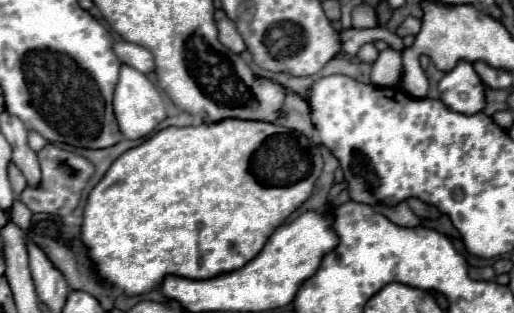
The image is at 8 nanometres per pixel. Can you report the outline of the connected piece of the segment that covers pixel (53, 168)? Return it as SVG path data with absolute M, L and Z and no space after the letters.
M46 144L38 152L38 162L40 162L40 172L42 172L40 184L38 186L26 186L24 192L20 194L20 200L32 212L58 214L58 216L72 214L76 210L76 206L80 204L82 190L86 188L86 184L94 176L94 164L88 158L84 158L84 156L76 154L76 152L56 148L54 144Z

